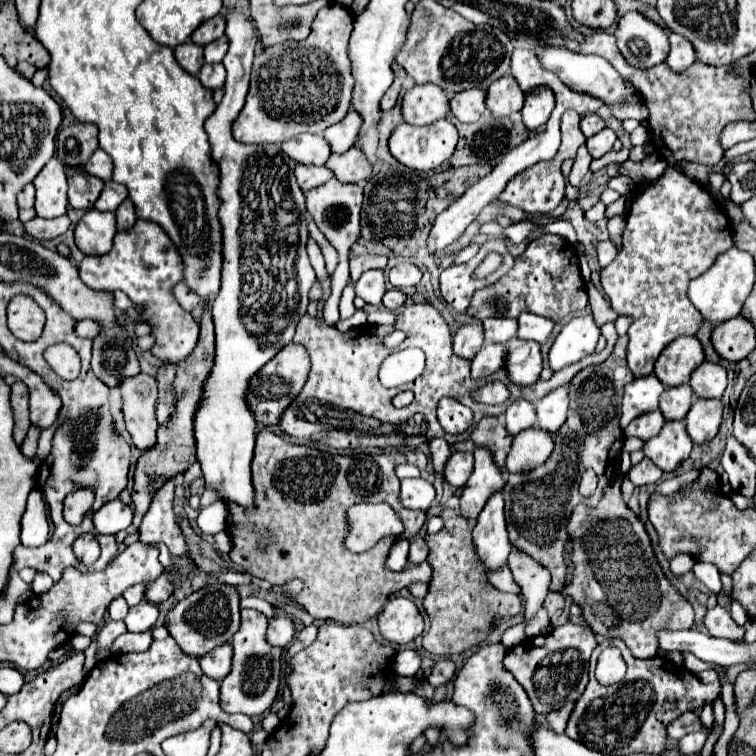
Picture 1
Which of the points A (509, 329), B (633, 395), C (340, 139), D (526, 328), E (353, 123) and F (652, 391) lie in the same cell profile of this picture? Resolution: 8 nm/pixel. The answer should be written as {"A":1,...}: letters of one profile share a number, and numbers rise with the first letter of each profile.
{"A":1,"B":2,"C":3,"D":4,"E":3,"F":2}

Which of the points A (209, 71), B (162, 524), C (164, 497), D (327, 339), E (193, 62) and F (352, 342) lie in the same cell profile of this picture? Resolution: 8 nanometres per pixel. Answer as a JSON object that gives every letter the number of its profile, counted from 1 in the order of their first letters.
{"A":1,"B":2,"C":2,"D":3,"E":4,"F":3}

